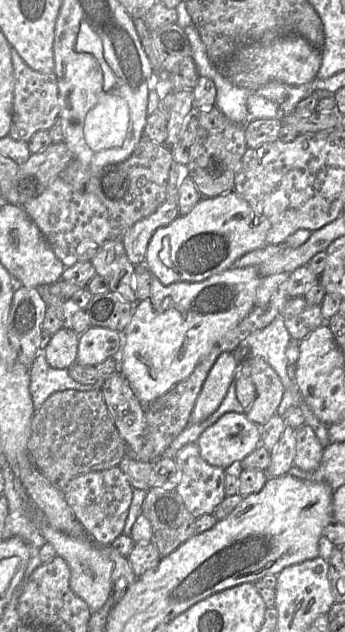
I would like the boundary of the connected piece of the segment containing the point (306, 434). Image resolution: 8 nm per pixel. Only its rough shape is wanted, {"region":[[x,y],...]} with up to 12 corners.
{"region":[[310,426],[295,428],[294,466],[316,470],[323,447]]}

